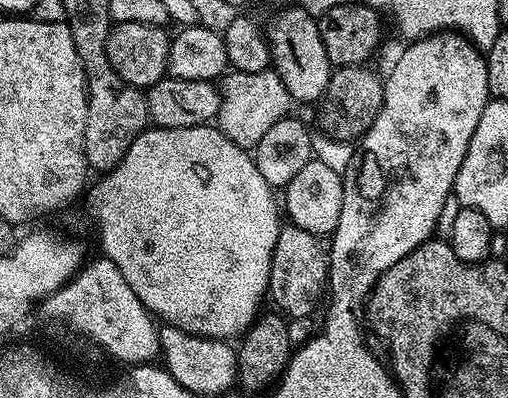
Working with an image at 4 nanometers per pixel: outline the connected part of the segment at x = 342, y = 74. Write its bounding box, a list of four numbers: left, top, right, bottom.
[317,65,384,143]

